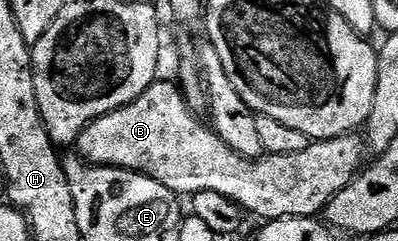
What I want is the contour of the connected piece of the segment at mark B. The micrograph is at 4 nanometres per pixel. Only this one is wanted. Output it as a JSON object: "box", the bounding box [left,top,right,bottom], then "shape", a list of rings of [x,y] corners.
{"box":[78,80,365,220],"shape":[[[156,80],[125,108],[90,122],[79,133],[78,157],[92,166],[118,166],[148,174],[176,196],[221,192],[244,211],[252,210],[259,220],[322,215],[331,198],[349,185],[364,165],[365,142],[355,134],[315,140],[305,152],[289,156],[243,158],[225,145],[214,129],[203,127],[195,119],[198,117],[188,108],[182,89],[174,81],[163,81]]]}

